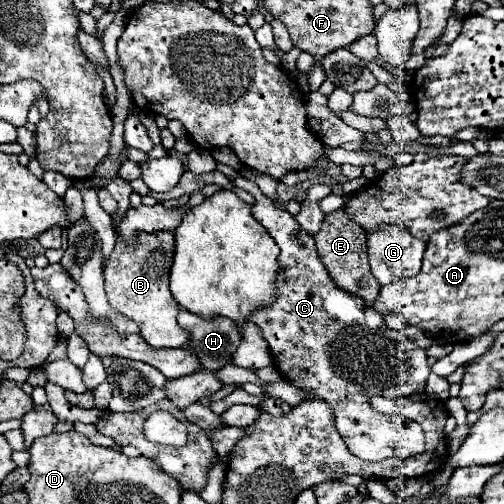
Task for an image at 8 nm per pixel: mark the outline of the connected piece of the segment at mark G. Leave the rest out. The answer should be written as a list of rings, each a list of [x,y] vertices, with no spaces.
[[[382,224],[376,232],[368,232],[366,238],[368,238],[366,240],[368,262],[370,262],[374,278],[382,286],[392,284],[392,282],[402,280],[402,278],[412,278],[412,276],[416,276],[420,272],[424,250],[426,250],[426,242],[414,238],[408,228],[400,228],[398,224]]]

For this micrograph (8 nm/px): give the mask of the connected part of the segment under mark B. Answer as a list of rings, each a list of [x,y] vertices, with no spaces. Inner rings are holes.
[[[156,230],[152,234],[138,232],[136,244],[116,236],[114,252],[104,268],[104,286],[110,306],[126,314],[140,326],[140,336],[154,348],[180,348],[188,342],[188,334],[176,324],[180,306],[172,300],[168,290],[168,276],[174,256],[174,234],[170,230]]]

